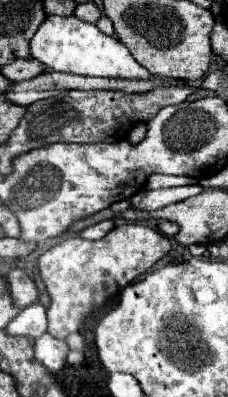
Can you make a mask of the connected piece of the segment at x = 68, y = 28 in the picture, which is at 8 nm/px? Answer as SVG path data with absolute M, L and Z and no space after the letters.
M46 16L30 40L30 54L56 72L102 78L152 78L152 74L132 58L120 40L112 40L110 46L110 36L102 34L96 24L86 24L76 16Z

